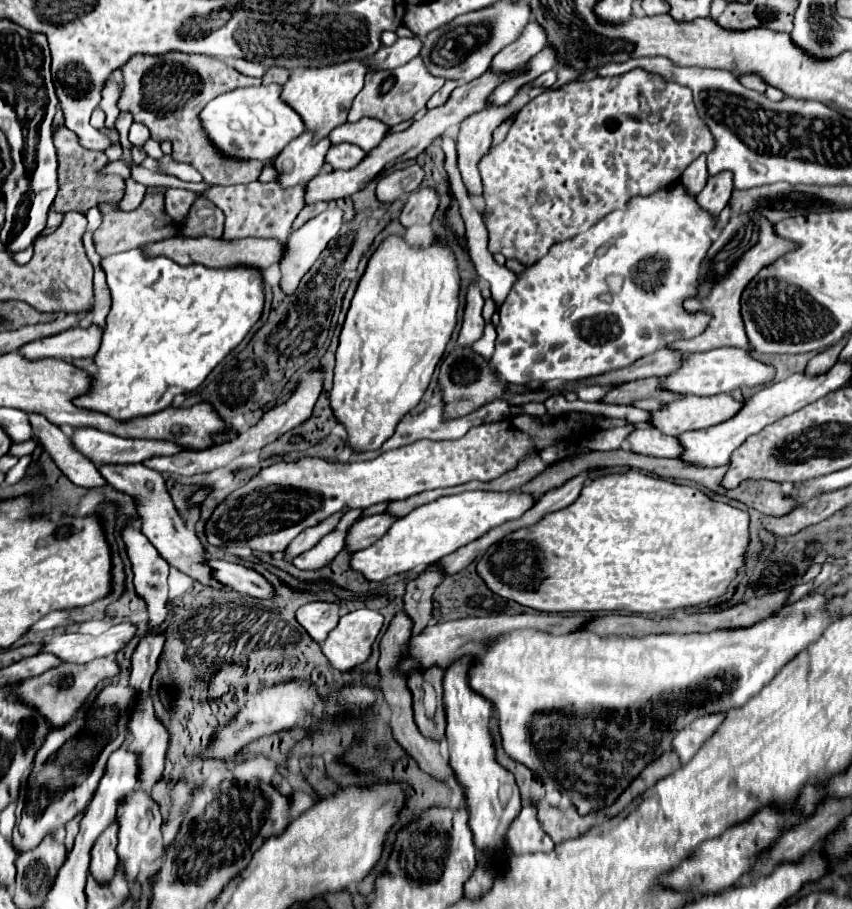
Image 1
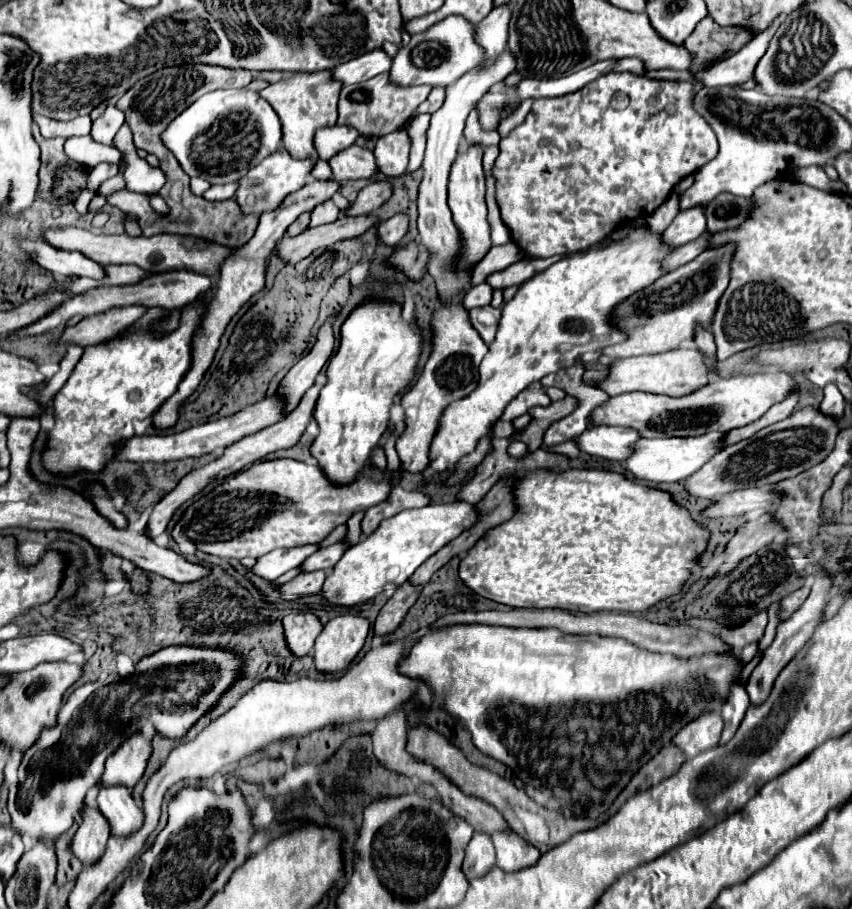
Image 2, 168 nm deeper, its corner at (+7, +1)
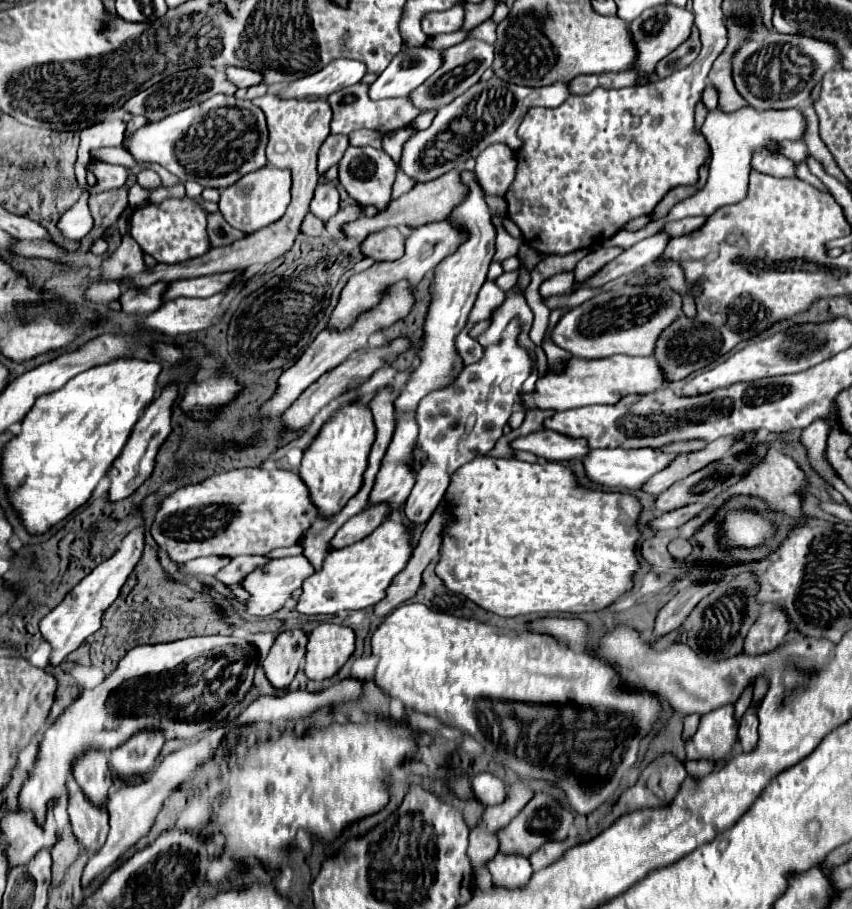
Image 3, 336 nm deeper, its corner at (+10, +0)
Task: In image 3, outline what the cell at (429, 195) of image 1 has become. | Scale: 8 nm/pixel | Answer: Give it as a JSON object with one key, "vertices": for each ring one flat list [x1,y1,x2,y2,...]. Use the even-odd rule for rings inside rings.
{"vertices":[[382,229,380,233,372,233,362,241,362,253,372,257,374,261,390,261,398,259,404,253,404,233,400,229]]}

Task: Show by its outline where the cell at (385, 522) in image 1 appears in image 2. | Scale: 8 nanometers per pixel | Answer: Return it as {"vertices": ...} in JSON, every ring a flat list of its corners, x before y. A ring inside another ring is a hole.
{"vertices":[[337,542,337,544,327,546,327,548,319,548,313,556,303,560,303,564,299,568,303,574,315,572,315,570,331,570,335,566,335,562,343,556,345,550,347,550,347,546,343,542]]}

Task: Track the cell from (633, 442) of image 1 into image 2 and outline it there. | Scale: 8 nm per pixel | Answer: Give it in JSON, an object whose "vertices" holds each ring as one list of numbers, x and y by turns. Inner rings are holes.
{"vertices":[[599,426,589,428,571,440,581,452,589,456,599,456,605,460,625,460,631,454,629,444,639,440,639,434,629,428]]}

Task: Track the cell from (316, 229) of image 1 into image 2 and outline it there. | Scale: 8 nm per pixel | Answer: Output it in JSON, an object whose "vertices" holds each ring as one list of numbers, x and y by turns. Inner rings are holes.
{"vertices":[[325,200,323,204,313,208,313,212,311,212,311,226,335,222,337,216,339,216,339,208,335,206,335,202,333,200]]}

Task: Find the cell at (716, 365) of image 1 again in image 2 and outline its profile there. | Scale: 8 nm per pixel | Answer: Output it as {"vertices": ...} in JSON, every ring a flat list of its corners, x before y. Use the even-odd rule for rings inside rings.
{"vertices":[[687,348,661,354,641,354,627,360,613,360,607,364,607,376,597,384,597,388,607,392,611,398,633,390,667,394,667,396,685,396,695,392,703,384,707,384,707,368,703,364,703,352,697,348]]}

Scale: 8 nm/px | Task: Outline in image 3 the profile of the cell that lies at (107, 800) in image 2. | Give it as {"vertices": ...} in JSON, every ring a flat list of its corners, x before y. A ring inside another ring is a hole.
{"vertices":[[100,751,84,753,74,763,74,779,82,793,94,805,108,803,108,791,112,787,112,771,108,769,106,755]]}

